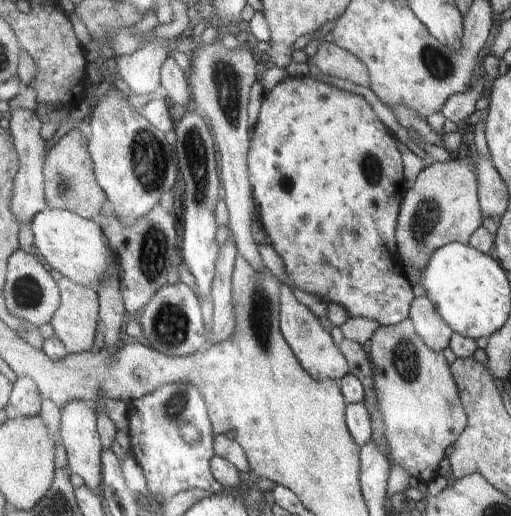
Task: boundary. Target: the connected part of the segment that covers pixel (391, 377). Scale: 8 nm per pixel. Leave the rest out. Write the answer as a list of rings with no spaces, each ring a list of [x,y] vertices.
[[[410,318],[396,325],[379,327],[368,351],[374,363],[376,393],[386,424],[386,437],[390,443],[393,463],[401,466],[410,476],[428,483],[443,473],[450,448],[462,436],[468,425],[468,416],[462,403],[461,392],[455,382],[443,351],[431,350],[415,330]]]

